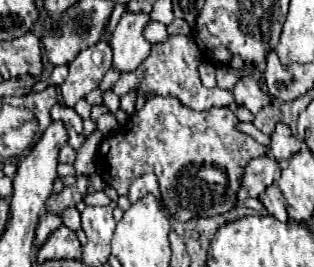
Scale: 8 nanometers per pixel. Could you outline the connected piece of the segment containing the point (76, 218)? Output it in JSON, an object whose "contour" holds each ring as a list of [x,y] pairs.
{"contour":[[[66,209],[64,211],[64,215],[62,215],[62,223],[66,225],[66,227],[70,227],[70,229],[74,229],[74,231],[80,231],[80,213],[78,213],[78,209]]]}

